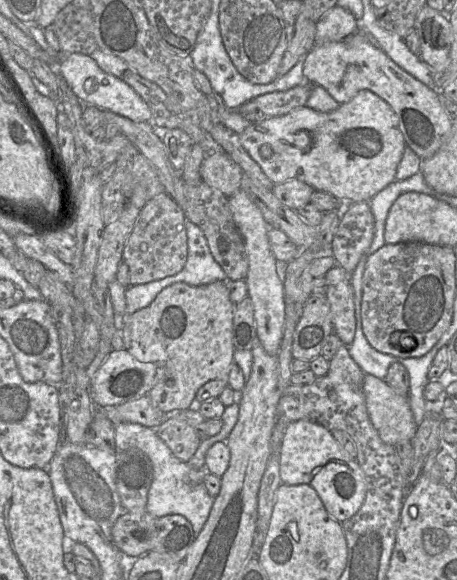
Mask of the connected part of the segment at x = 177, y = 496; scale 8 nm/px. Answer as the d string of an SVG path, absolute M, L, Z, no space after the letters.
M115 423L115 451L123 452L129 449L142 451L152 463L153 478L147 494L146 510L155 518L173 514L184 516L191 523L196 538L207 521L214 501L204 484L190 483L189 465L173 455L155 429L137 423Z

